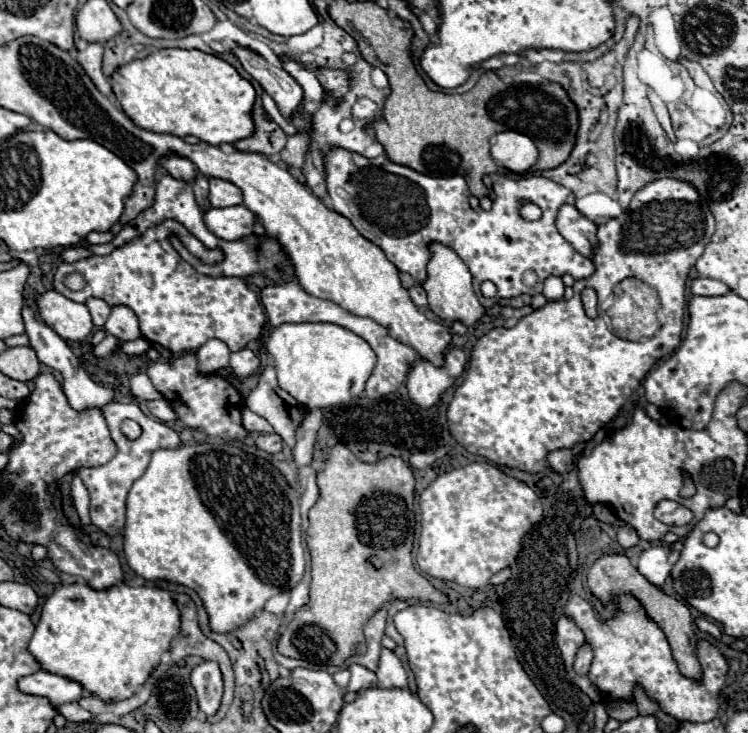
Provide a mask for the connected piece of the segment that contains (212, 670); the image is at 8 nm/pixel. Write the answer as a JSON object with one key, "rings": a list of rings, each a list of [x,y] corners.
{"rings":[[[215,662],[197,664],[191,672],[191,684],[197,692],[199,708],[207,716],[213,716],[219,710],[221,694],[223,694],[223,680],[219,666]]]}

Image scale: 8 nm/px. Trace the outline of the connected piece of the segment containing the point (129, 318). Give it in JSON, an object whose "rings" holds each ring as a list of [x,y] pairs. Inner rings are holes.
{"rings":[[[127,306],[111,308],[111,316],[105,322],[105,332],[113,334],[119,342],[131,342],[141,338],[137,316]]]}

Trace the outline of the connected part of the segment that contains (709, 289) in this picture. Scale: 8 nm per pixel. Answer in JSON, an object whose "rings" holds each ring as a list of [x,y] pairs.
{"rings":[[[697,278],[691,284],[691,292],[697,296],[723,296],[729,292],[727,284],[713,278]]]}

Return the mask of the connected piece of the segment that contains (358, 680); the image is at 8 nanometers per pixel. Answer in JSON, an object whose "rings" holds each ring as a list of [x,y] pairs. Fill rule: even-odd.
{"rings":[[[351,664],[349,670],[351,670],[351,680],[349,680],[347,690],[359,692],[361,688],[373,688],[373,686],[379,684],[375,672],[371,672],[369,668],[363,668],[363,666],[359,666],[359,664]]]}

